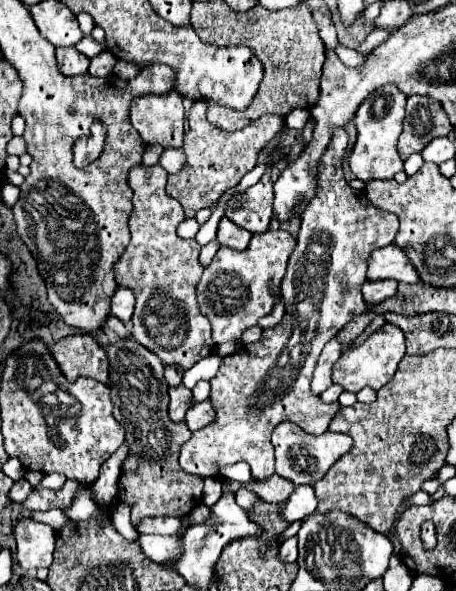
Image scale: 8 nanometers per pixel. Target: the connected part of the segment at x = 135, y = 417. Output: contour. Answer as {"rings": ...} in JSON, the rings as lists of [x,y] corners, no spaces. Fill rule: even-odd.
{"rings":[[[123,339],[117,345],[107,347],[107,357],[109,357],[109,379],[111,379],[111,399],[115,403],[113,417],[125,427],[125,439],[129,443],[129,453],[139,457],[139,469],[137,473],[131,475],[121,475],[119,479],[119,499],[131,505],[131,521],[133,525],[145,517],[157,517],[159,513],[191,513],[193,507],[201,503],[201,489],[203,489],[203,479],[185,473],[179,467],[179,449],[181,445],[191,437],[191,431],[187,429],[185,423],[173,423],[167,415],[167,405],[169,405],[169,393],[167,393],[167,381],[163,377],[163,365],[145,349],[139,345],[135,339]]]}

